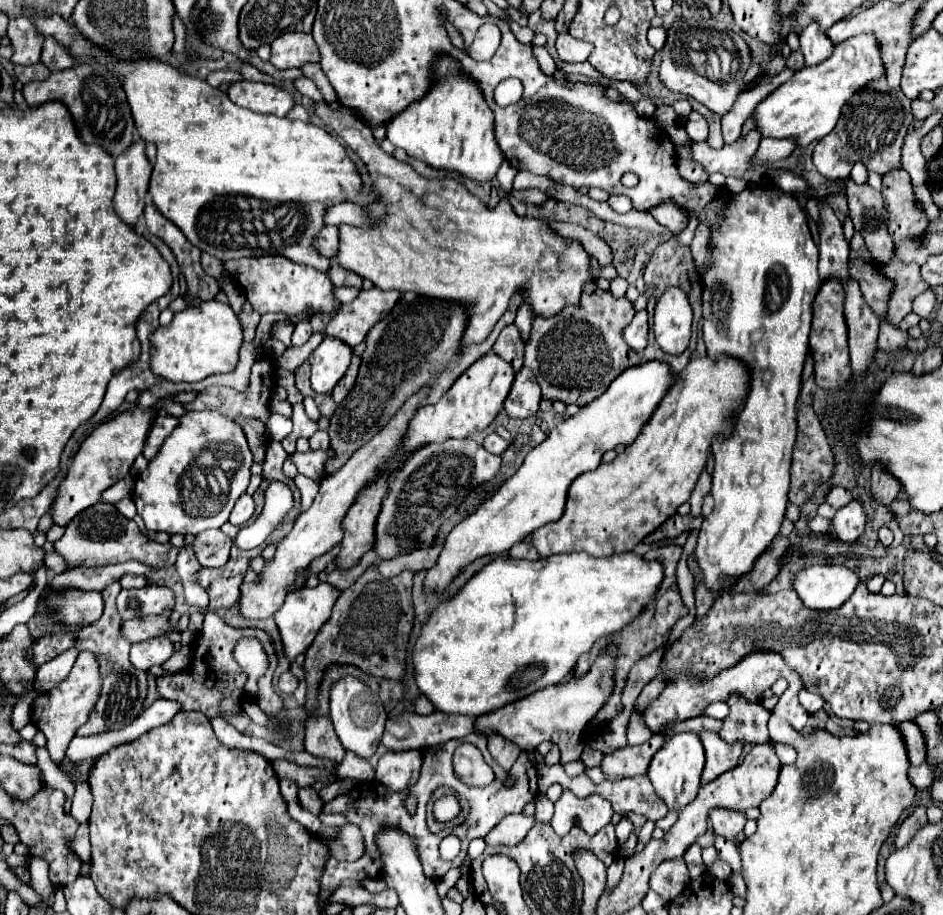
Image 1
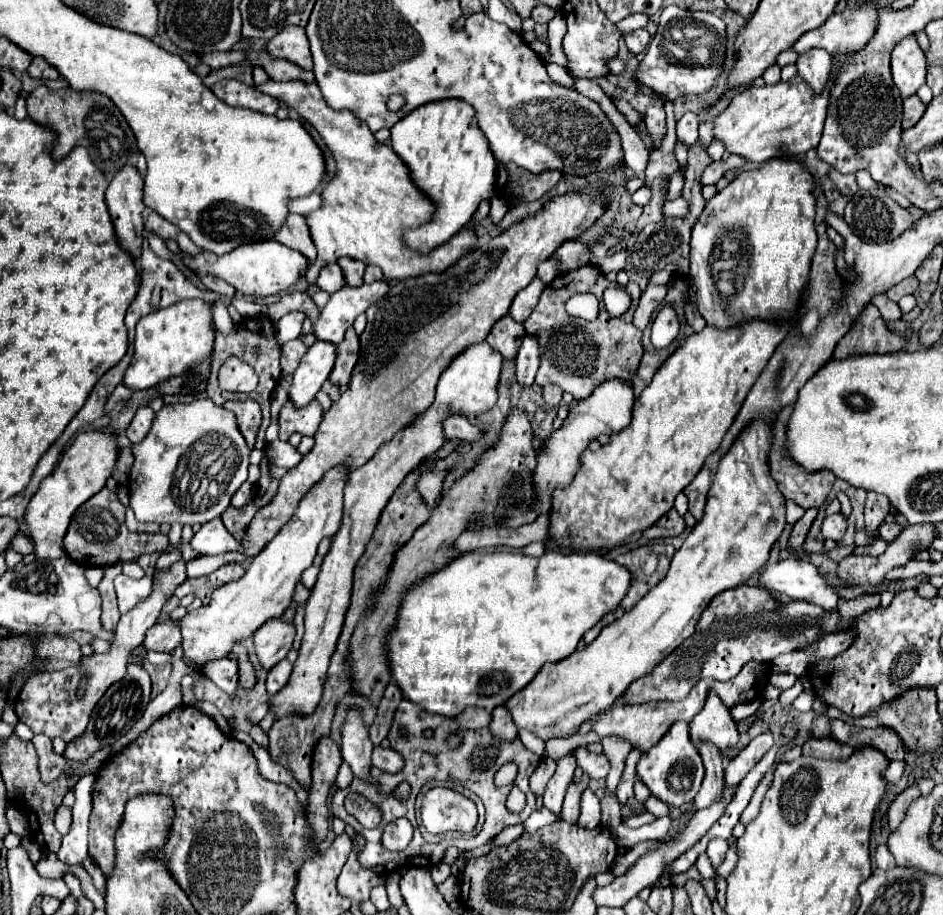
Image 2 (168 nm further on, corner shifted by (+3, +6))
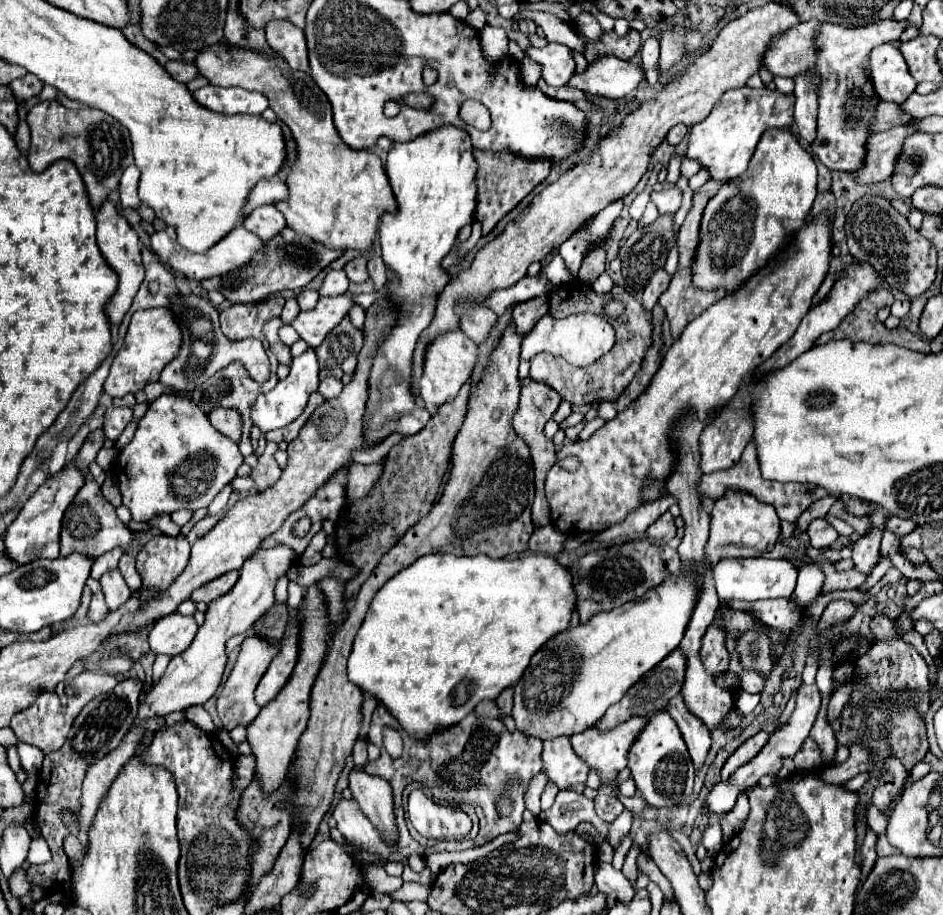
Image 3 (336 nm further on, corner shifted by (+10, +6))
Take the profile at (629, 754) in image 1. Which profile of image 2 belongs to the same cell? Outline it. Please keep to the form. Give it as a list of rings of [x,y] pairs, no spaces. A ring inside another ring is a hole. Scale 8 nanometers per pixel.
[[[577,747],[575,749],[575,757],[577,757],[577,765],[591,777],[591,779],[605,779],[611,763],[607,759],[605,753],[597,755],[597,753],[589,753],[585,747]]]

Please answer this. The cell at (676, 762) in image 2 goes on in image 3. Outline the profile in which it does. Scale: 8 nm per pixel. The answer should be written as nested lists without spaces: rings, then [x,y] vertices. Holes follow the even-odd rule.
[[[656,711],[650,715],[644,729],[638,733],[636,741],[628,751],[628,769],[636,781],[636,789],[644,801],[652,807],[678,807],[690,801],[694,767],[688,755],[686,743],[678,731],[678,725],[668,711]]]

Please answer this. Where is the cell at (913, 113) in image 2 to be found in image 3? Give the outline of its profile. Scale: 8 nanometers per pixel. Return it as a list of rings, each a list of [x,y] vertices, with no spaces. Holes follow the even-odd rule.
[[[878,103],[876,107],[876,121],[868,127],[872,133],[888,131],[896,125],[904,125],[910,121],[910,115],[900,111],[900,105],[896,103]]]

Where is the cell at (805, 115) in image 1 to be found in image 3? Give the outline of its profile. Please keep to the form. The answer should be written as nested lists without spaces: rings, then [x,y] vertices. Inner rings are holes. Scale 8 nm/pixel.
[[[732,89],[726,91],[720,101],[714,105],[710,115],[694,125],[688,135],[686,157],[694,159],[710,173],[714,181],[730,181],[742,175],[748,169],[756,143],[766,129],[780,127],[792,129],[792,111],[794,111],[794,95],[782,95],[780,91],[770,89]]]

